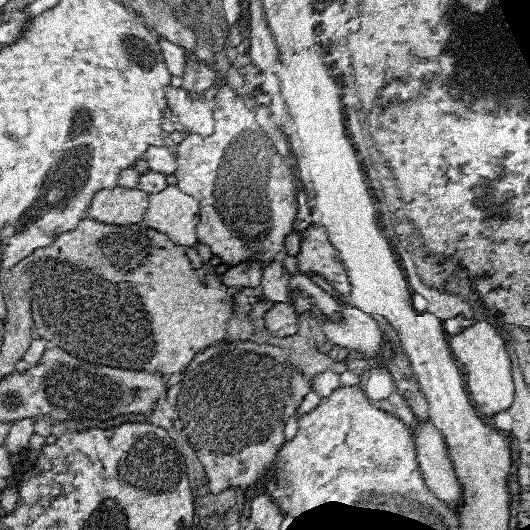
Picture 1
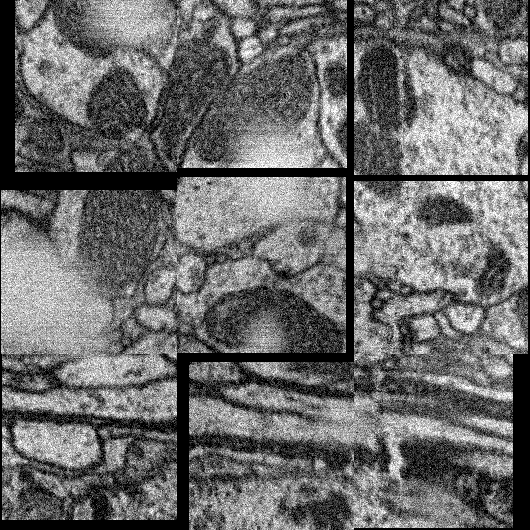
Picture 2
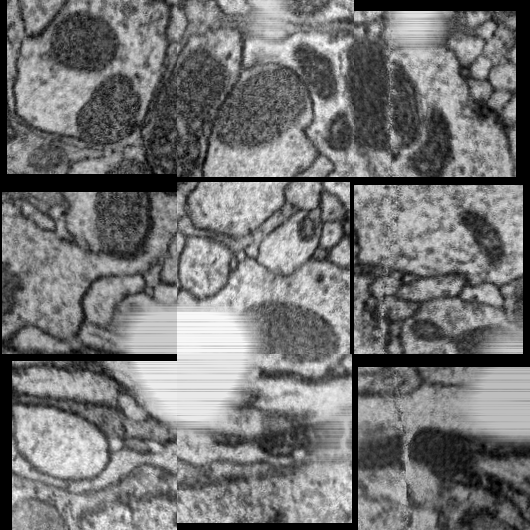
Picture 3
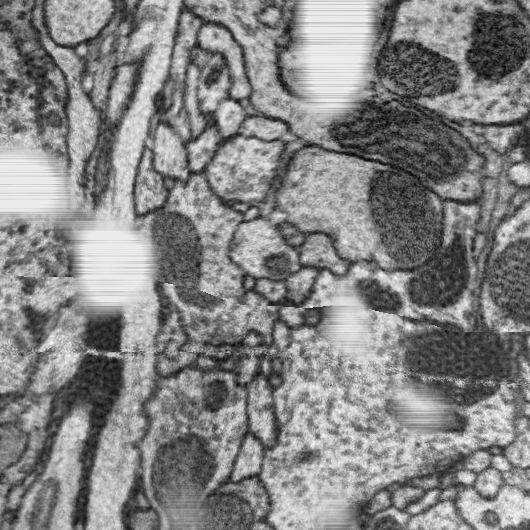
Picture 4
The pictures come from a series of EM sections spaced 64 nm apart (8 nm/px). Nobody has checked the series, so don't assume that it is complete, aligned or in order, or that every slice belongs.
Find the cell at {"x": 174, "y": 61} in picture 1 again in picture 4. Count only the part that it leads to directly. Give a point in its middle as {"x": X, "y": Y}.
{"x": 248, "y": 462}

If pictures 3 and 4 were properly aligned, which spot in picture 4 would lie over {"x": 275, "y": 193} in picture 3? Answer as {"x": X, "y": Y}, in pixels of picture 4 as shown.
{"x": 315, "y": 224}

